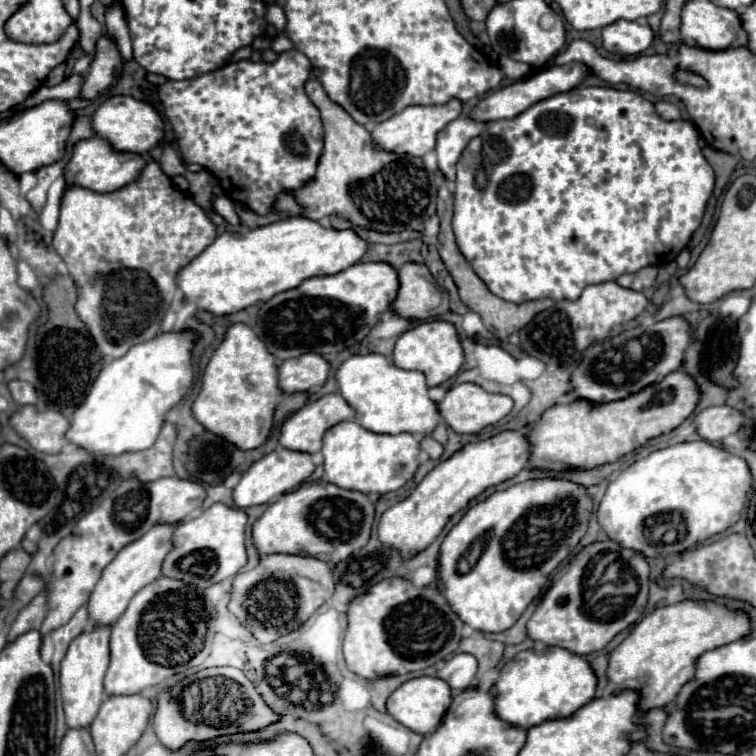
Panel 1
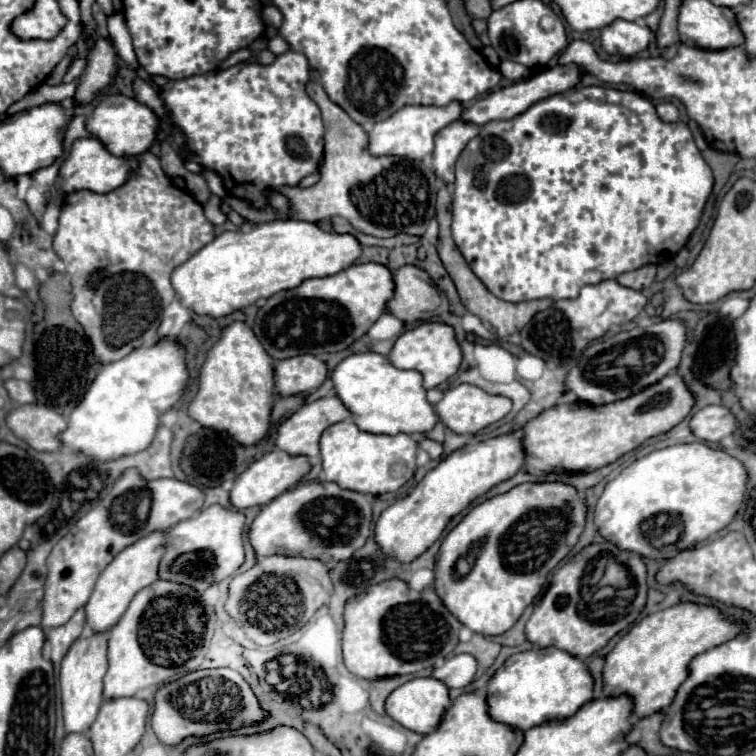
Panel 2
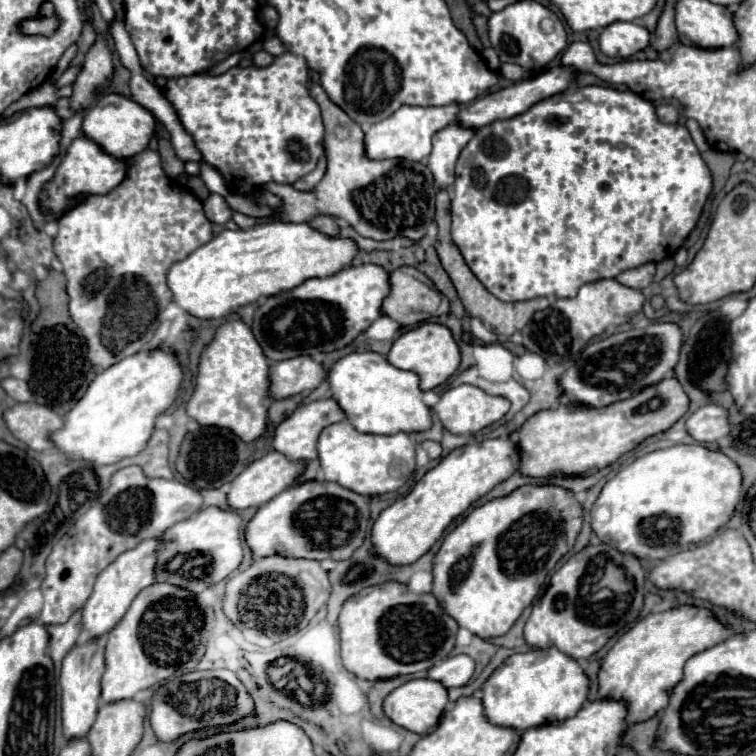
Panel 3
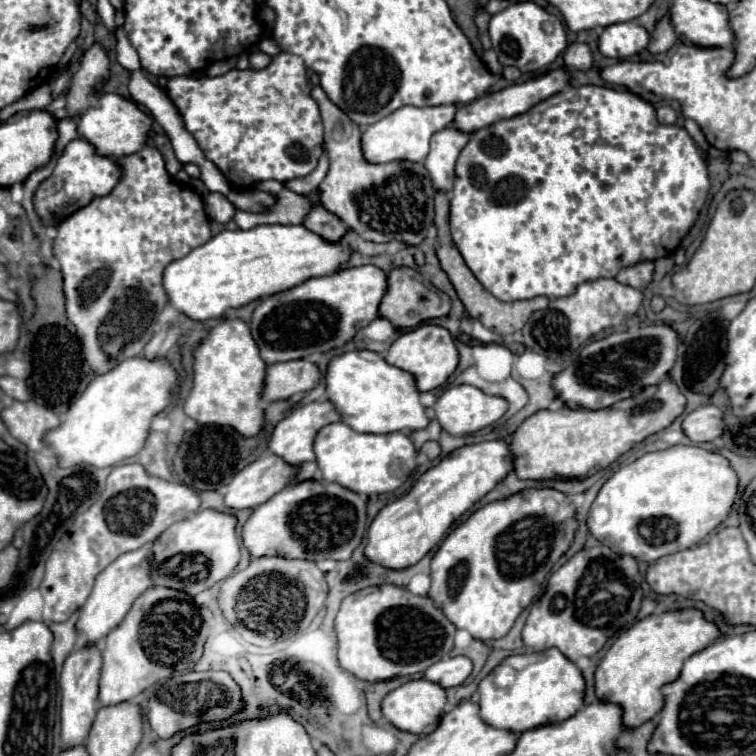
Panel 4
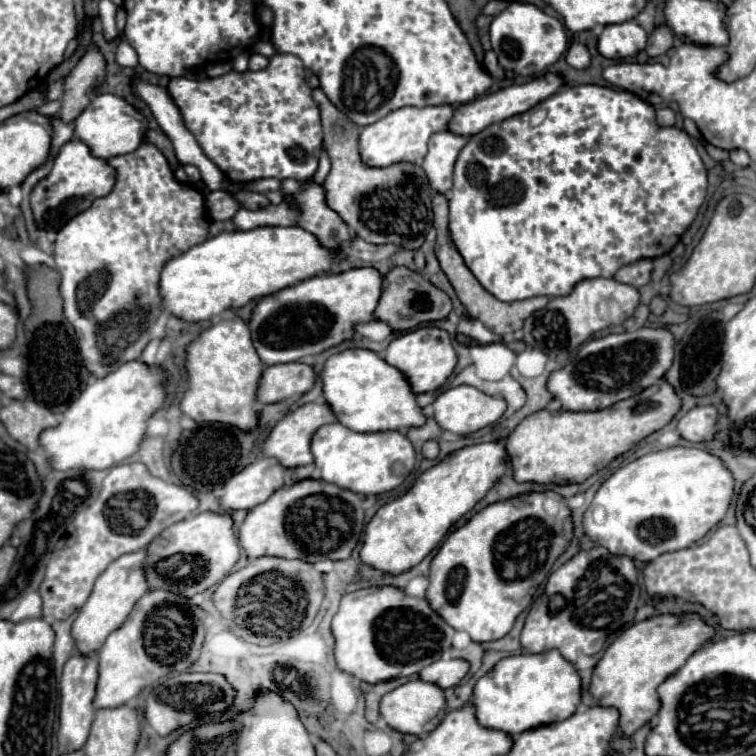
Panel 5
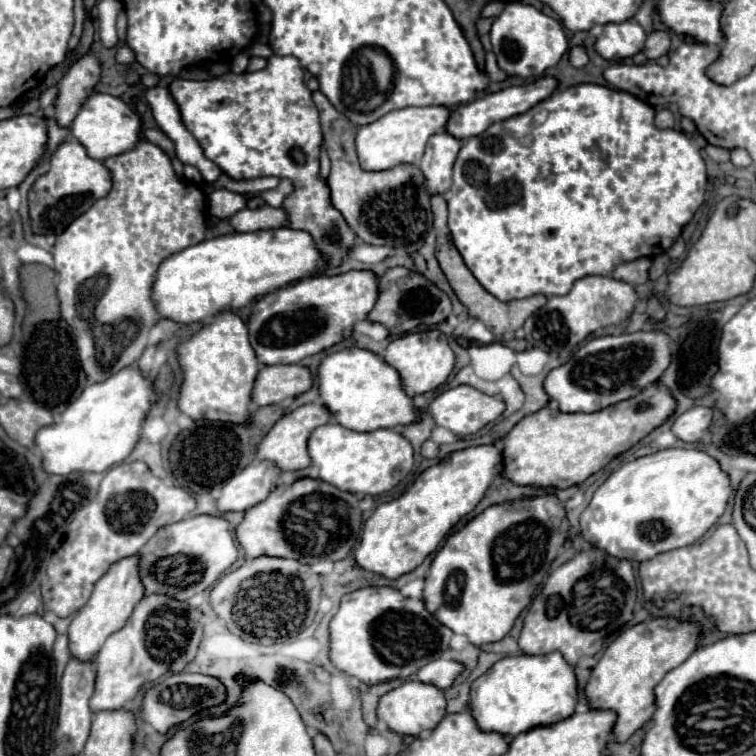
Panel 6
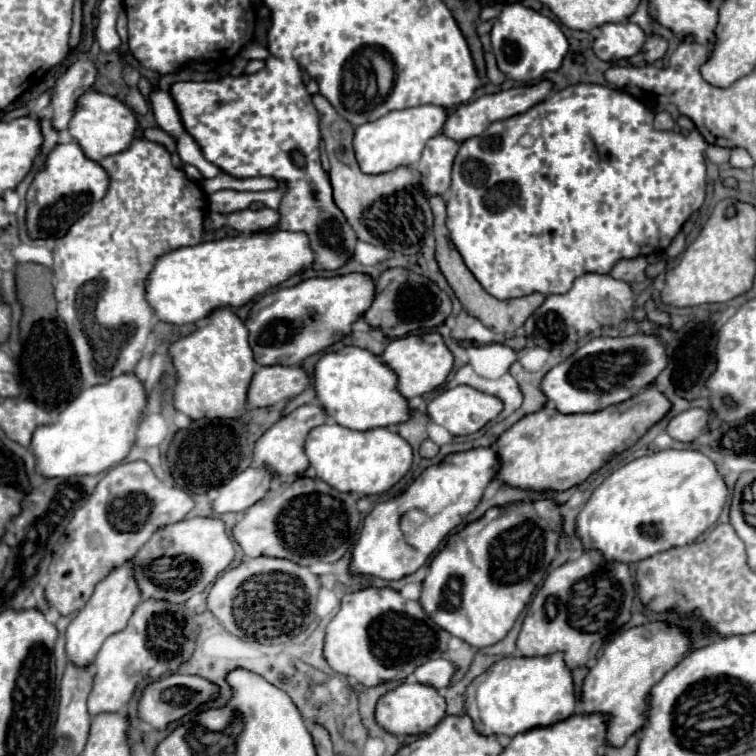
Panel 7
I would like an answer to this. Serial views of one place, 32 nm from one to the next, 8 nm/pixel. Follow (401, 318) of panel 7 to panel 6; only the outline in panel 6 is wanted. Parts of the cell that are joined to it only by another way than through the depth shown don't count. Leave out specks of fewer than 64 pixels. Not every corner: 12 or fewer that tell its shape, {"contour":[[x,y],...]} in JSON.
{"contour":[[406,268],[378,278],[368,320],[390,336],[432,328],[450,298]]}

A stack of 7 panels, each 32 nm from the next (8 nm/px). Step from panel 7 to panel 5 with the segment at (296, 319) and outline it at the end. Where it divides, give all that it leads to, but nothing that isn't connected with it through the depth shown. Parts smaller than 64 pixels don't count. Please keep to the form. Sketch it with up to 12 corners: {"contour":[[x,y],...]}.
{"contour":[[374,268],[322,274],[258,300],[264,364],[352,338],[382,292]]}

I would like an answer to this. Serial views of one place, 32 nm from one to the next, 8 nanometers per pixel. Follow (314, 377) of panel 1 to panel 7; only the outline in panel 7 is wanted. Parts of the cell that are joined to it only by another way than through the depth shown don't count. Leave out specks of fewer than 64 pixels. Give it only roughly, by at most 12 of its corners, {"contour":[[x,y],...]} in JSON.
{"contour":[[300,366],[258,368],[248,406],[268,408],[308,386]]}

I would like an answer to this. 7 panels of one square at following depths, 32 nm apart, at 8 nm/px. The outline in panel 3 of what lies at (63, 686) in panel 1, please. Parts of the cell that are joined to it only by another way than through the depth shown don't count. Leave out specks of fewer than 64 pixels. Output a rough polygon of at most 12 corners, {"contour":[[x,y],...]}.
{"contour":[[104,642],[62,664],[62,734],[86,738],[100,706]]}

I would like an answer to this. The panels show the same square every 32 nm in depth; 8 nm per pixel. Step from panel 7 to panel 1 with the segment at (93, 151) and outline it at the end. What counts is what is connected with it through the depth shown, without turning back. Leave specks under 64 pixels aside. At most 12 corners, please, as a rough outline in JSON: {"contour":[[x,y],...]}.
{"contour":[[110,96],[90,126],[114,152],[150,152],[164,122],[148,102]]}

